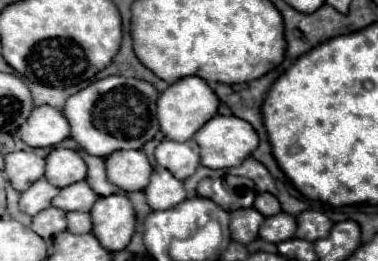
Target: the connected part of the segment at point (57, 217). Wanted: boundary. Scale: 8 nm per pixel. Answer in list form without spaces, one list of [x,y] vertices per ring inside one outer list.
[[[47,208],[43,212],[39,212],[37,216],[33,216],[33,224],[31,230],[37,232],[41,238],[51,238],[59,232],[63,232],[67,228],[67,220],[65,220],[65,212],[59,208]]]

